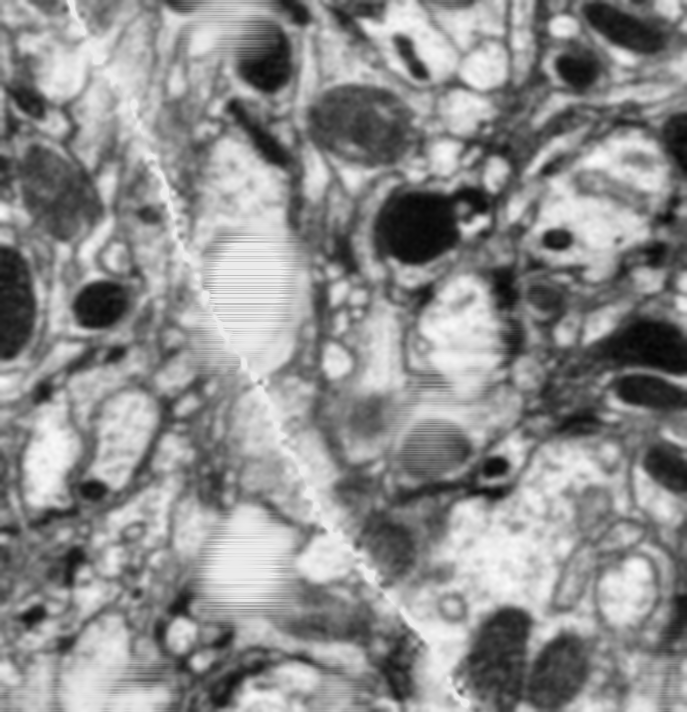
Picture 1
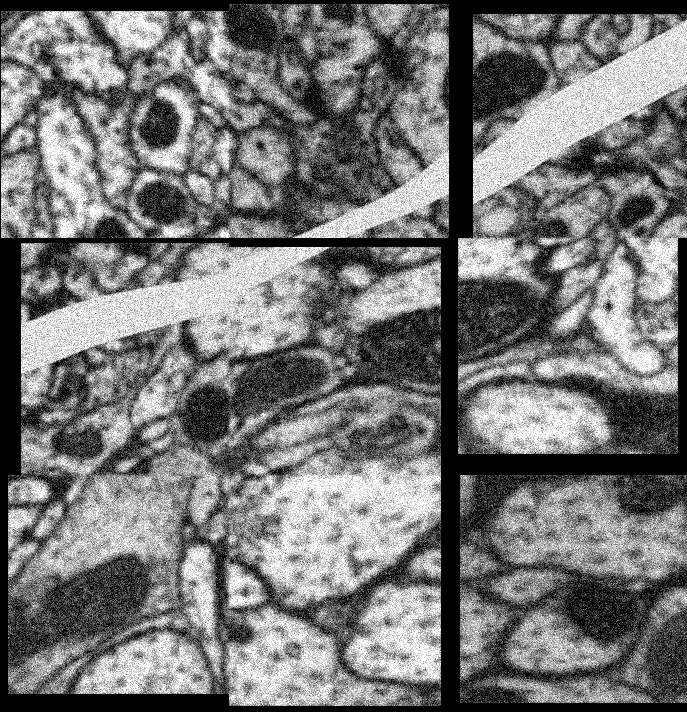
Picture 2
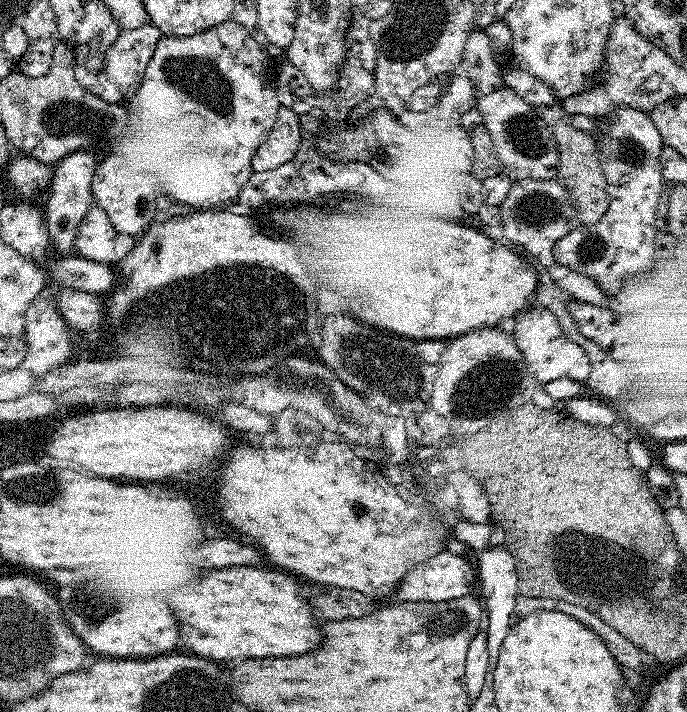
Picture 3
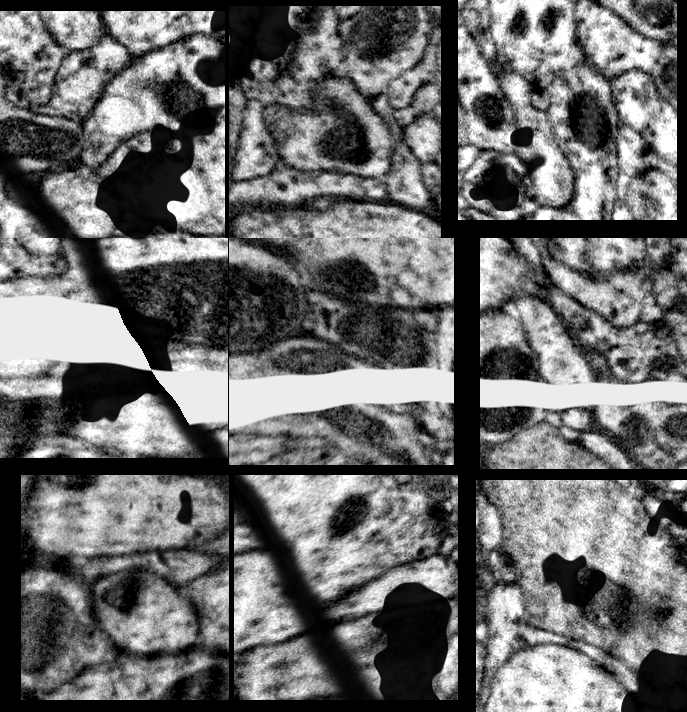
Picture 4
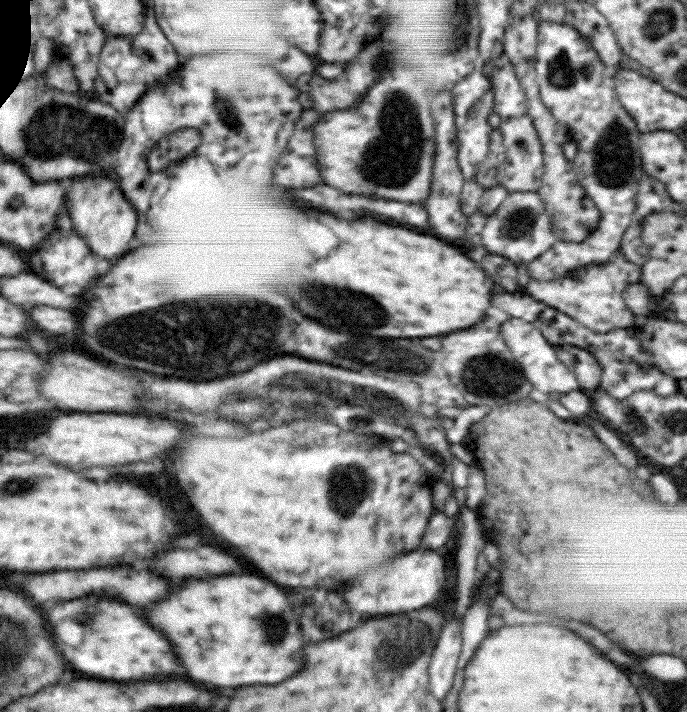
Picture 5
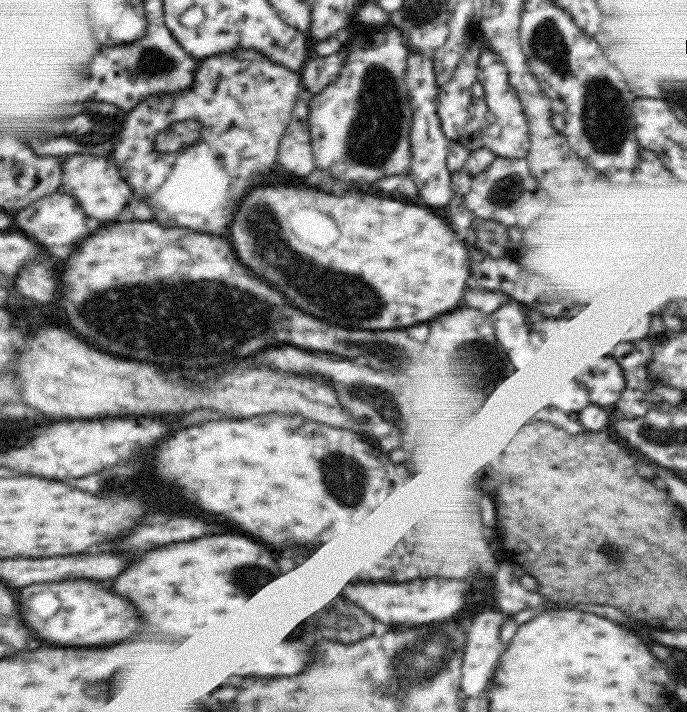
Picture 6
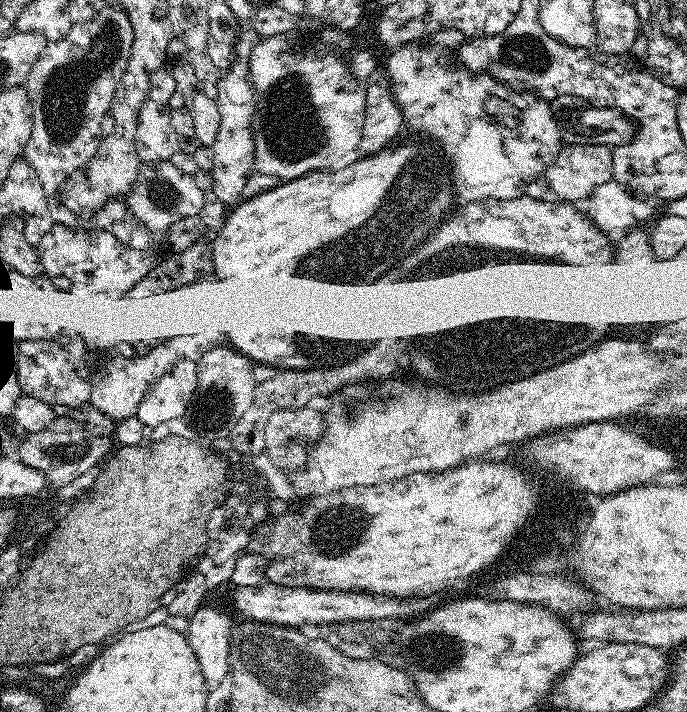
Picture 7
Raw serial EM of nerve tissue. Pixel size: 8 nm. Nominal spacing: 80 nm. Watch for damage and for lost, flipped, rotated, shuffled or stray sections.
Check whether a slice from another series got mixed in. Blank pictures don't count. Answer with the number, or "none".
1

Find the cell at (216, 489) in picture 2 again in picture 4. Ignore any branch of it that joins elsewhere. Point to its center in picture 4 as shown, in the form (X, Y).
(492, 530)

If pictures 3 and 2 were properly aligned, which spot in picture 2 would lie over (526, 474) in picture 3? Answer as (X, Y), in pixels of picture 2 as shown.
(159, 488)

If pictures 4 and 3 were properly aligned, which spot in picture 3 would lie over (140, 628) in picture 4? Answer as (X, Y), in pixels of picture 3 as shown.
(112, 634)

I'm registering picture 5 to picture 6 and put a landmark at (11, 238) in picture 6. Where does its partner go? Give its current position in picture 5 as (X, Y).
(19, 277)

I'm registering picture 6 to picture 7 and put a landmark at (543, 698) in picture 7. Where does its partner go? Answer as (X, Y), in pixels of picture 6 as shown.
(139, 627)

